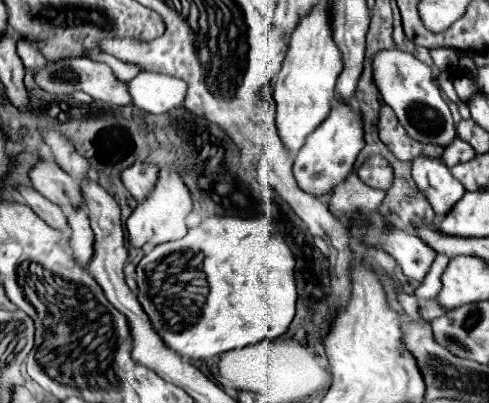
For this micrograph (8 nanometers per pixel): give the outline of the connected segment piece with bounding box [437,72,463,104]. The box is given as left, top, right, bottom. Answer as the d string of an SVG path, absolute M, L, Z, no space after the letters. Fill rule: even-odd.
M442 72L438 78L437 78L437 82L440 86L440 88L442 89L442 91L444 91L444 93L447 95L447 97L453 101L454 103L459 103L459 102L463 102L459 99L455 88L453 86L453 77L446 73L446 72Z

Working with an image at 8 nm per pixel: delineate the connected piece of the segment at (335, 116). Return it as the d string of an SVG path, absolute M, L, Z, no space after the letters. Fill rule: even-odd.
M334 100L328 118L308 136L294 160L294 178L298 186L312 196L328 196L336 184L340 184L354 168L358 152L364 148L364 124L358 108Z

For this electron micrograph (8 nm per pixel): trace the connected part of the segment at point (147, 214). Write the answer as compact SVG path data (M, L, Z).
M176 166L162 168L150 196L136 206L136 210L130 214L126 222L130 244L136 248L142 248L150 240L152 240L152 246L156 246L156 244L186 236L186 216L190 214L190 210L192 210L192 194L186 182L182 180L182 174L178 172L178 168Z

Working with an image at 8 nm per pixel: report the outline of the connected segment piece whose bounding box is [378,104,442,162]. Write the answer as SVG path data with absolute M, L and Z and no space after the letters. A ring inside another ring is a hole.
M382 104L378 114L378 134L380 140L388 146L388 150L400 160L400 162L412 162L418 156L430 156L438 158L442 152L442 146L438 144L422 144L412 140L406 130L398 124L392 108Z

